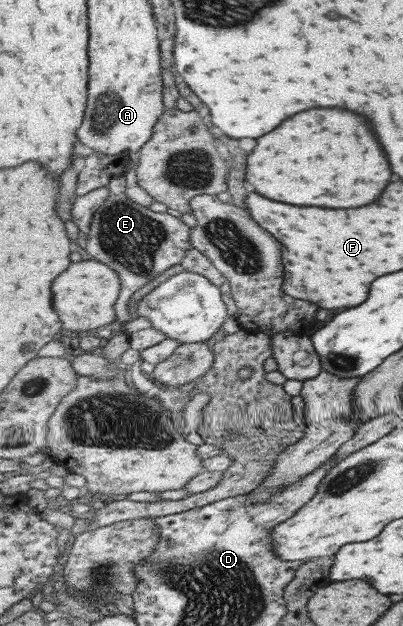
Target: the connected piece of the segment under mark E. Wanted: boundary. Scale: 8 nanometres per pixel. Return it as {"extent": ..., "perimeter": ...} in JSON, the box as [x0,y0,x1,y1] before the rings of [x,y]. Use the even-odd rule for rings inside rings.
{"extent":[85,178,192,324],"perimeter":[[[126,178],[110,182],[110,195],[94,215],[91,232],[87,234],[85,250],[96,260],[114,266],[124,288],[117,300],[117,320],[120,324],[131,322],[130,300],[148,282],[158,278],[168,268],[180,264],[188,250],[192,250],[191,228],[180,218],[167,213],[154,212],[128,198]]]}

